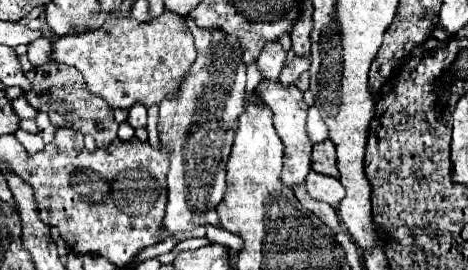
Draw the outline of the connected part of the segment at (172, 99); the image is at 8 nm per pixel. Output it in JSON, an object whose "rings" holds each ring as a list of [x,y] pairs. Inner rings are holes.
{"rings":[[[191,16],[187,20],[187,30],[193,34],[197,58],[191,64],[191,70],[187,72],[183,84],[179,86],[179,92],[175,96],[167,96],[163,104],[159,104],[159,140],[163,148],[171,148],[171,168],[167,174],[169,190],[167,190],[167,214],[163,218],[163,228],[167,230],[167,236],[173,236],[177,232],[193,230],[197,226],[219,226],[219,216],[215,212],[215,204],[223,198],[227,190],[225,182],[225,166],[231,152],[231,144],[235,138],[235,124],[239,120],[239,112],[245,108],[245,72],[247,64],[241,56],[241,44],[237,36],[229,36],[221,30],[207,30],[195,24]]]}

